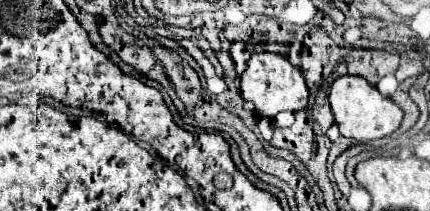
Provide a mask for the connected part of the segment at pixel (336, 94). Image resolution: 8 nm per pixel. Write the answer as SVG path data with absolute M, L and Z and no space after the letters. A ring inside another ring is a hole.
M345 75L333 81L329 91L329 103L331 103L331 113L339 127L339 133L343 137L357 139L357 141L383 139L393 131L397 131L403 119L403 111L399 105L395 105L389 97L383 97L363 77L355 77L355 75Z

